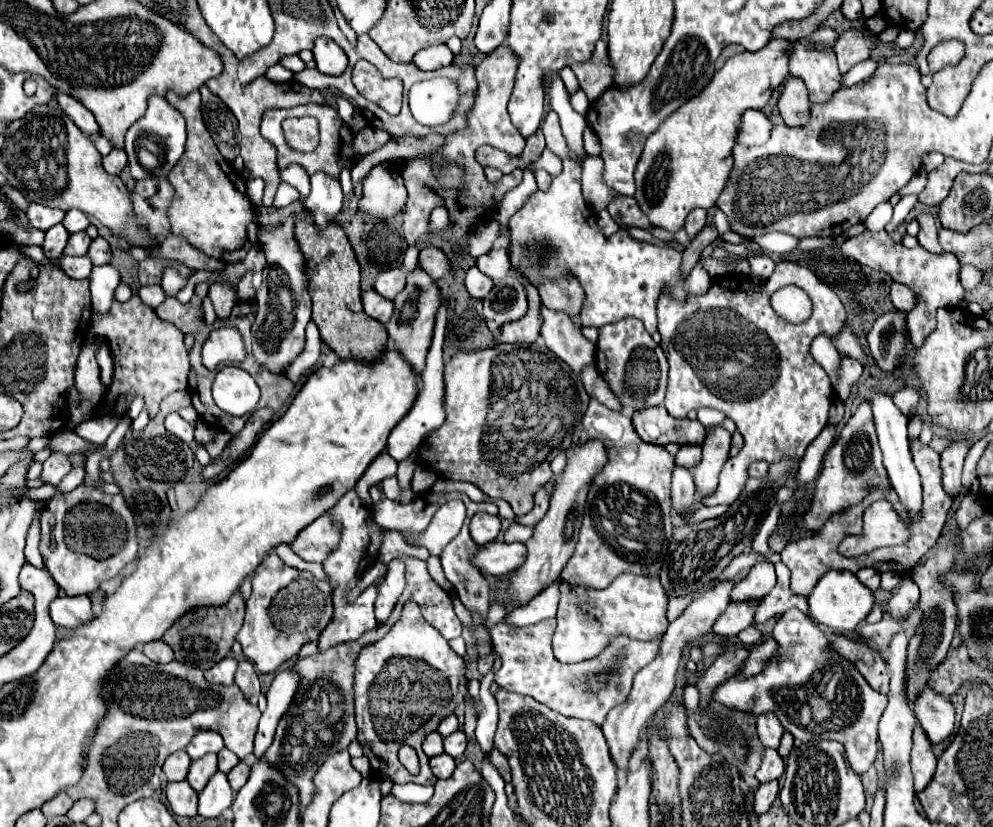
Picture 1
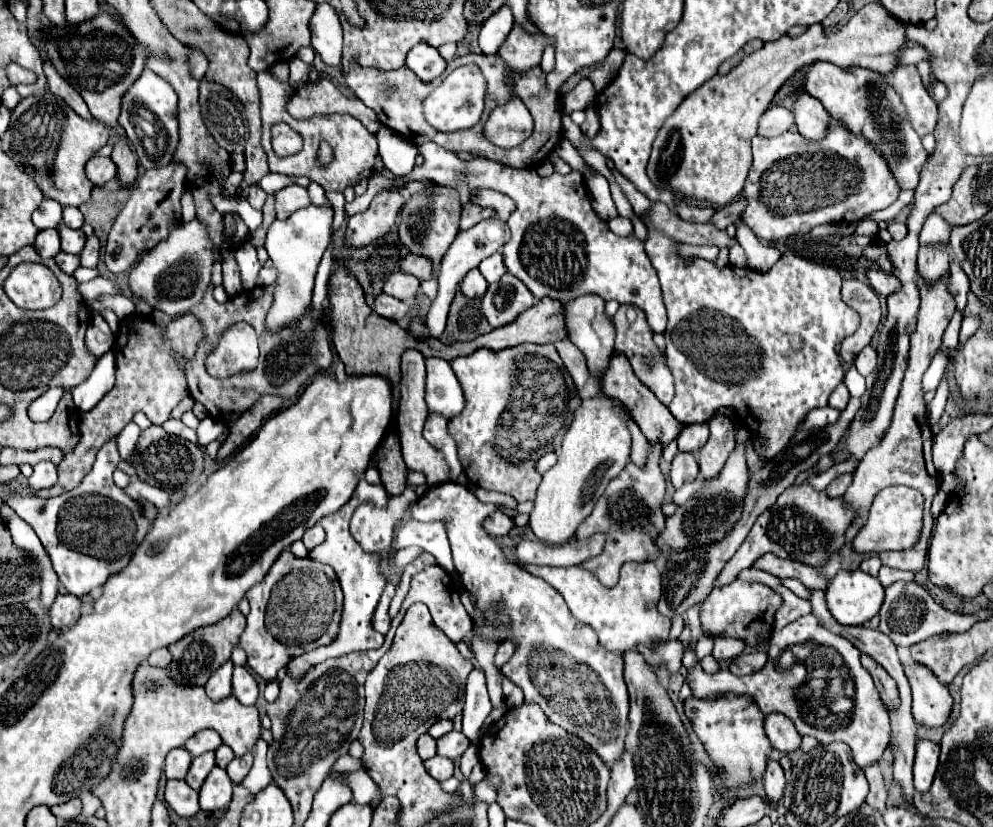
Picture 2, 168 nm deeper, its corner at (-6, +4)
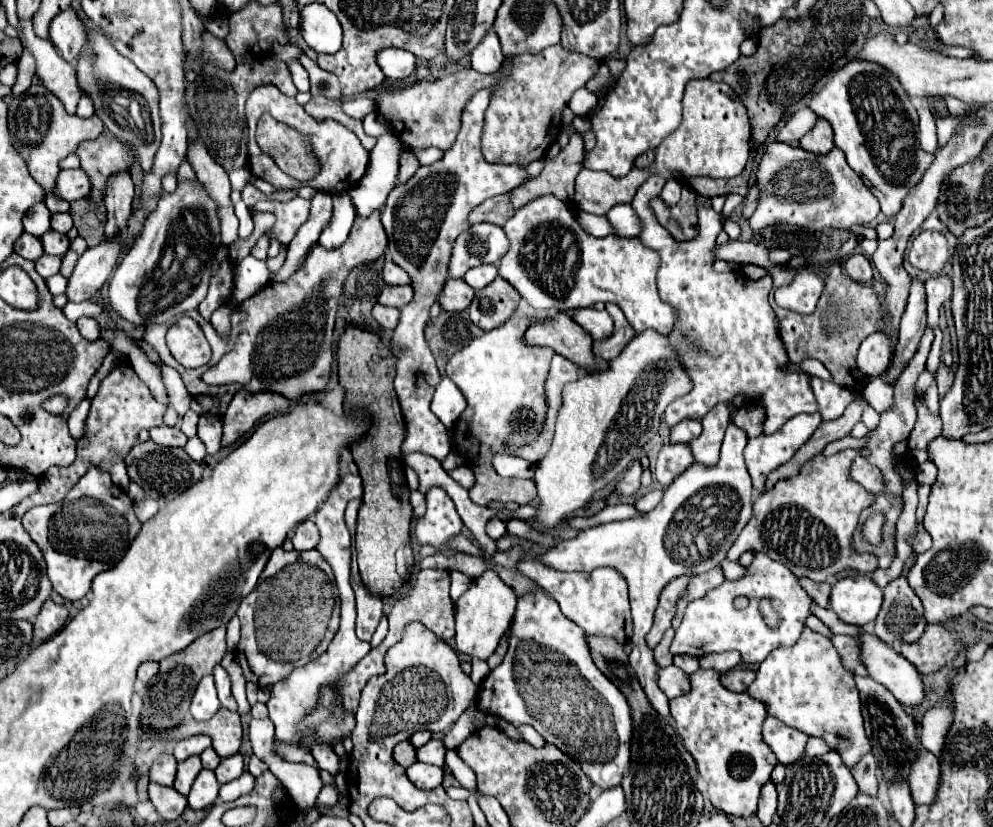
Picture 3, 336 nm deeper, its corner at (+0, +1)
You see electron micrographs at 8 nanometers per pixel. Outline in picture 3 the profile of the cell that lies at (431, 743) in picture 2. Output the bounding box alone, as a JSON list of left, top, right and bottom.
[394,740,418,768]

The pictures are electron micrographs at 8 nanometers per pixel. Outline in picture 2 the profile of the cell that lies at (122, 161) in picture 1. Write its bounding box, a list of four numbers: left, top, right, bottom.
[86,157,116,187]

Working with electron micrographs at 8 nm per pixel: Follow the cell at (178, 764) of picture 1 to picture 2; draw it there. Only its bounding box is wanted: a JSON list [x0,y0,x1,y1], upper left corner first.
[164,747,192,779]

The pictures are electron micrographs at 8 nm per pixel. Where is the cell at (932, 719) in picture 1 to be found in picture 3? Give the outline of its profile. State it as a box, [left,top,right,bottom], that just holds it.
[860,632,924,708]

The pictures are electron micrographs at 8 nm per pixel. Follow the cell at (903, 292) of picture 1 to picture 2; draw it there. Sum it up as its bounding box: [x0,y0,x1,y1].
[866,269,900,295]

